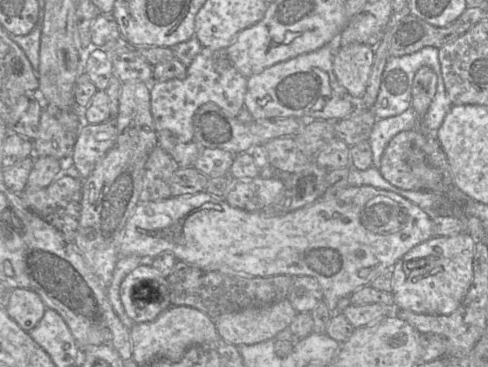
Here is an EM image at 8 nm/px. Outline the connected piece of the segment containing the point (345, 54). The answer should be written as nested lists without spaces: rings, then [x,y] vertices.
[[[361,43],[341,46],[333,58],[337,81],[354,100],[361,100],[374,62],[374,48]]]

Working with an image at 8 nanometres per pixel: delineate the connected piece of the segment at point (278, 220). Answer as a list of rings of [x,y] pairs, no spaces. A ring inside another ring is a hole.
[[[347,186],[278,216],[267,215],[262,210],[245,211],[231,206],[225,199],[198,192],[161,201],[140,201],[126,223],[118,253],[120,257],[136,255],[149,260],[169,252],[178,261],[201,270],[238,277],[311,276],[319,282],[327,307],[334,314],[341,298],[370,285],[413,247],[432,238],[433,216],[399,194],[373,186]]]

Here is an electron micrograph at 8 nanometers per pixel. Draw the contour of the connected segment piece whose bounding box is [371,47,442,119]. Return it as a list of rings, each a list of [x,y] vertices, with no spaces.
[[[424,47],[413,54],[388,59],[371,108],[377,119],[400,115],[411,107],[413,79],[422,66],[430,67],[436,76],[442,75],[438,53],[437,48]]]

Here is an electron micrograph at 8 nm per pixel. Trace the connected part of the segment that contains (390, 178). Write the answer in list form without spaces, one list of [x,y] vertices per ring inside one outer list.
[[[414,130],[402,131],[395,135],[383,152],[379,171],[389,183],[398,188],[420,191],[421,184],[407,163],[408,150],[414,138]]]

